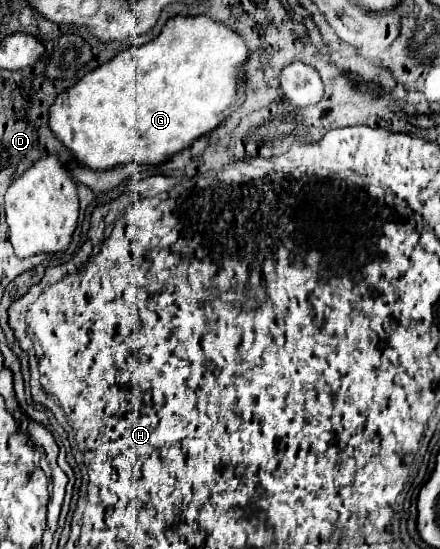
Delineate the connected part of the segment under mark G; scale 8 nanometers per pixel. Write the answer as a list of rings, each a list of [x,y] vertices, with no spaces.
[[[174,16],[156,40],[118,52],[112,60],[90,70],[70,86],[66,100],[56,100],[50,106],[50,128],[76,160],[92,170],[108,170],[126,162],[162,164],[192,146],[194,140],[218,128],[240,106],[246,60],[248,50],[244,40],[228,26],[204,16]]]

